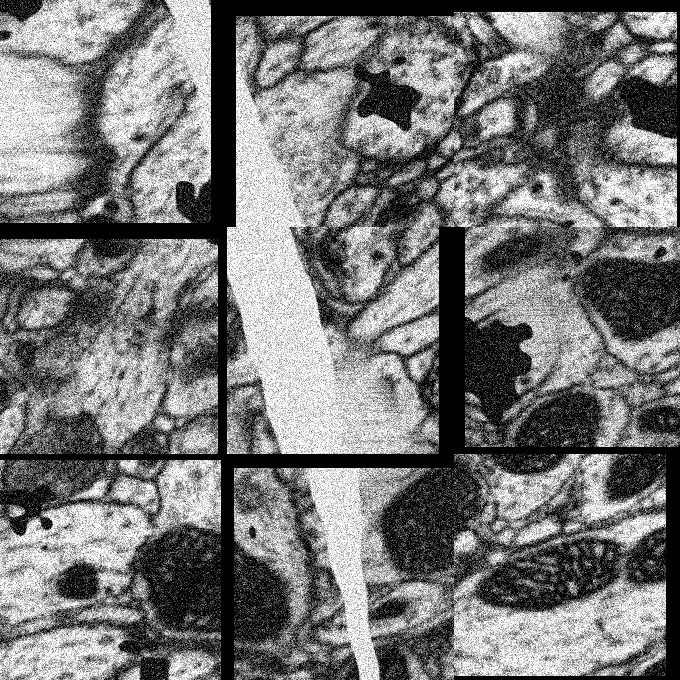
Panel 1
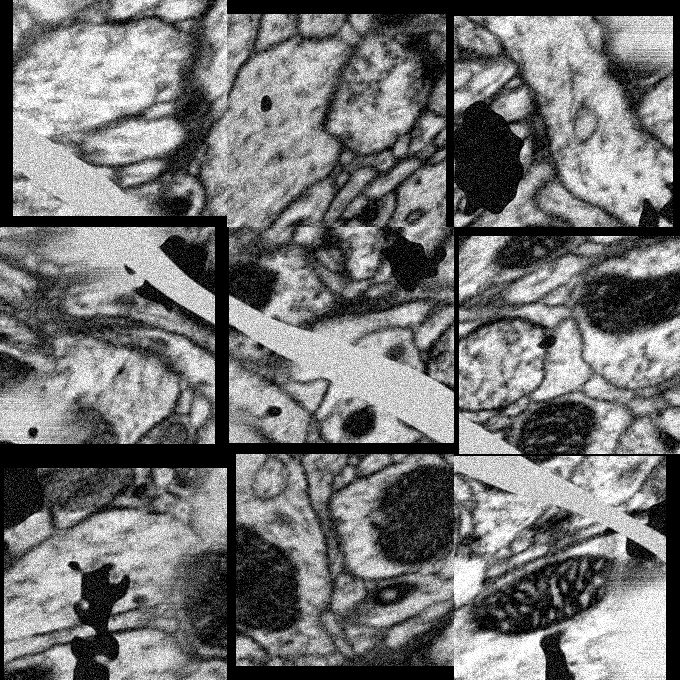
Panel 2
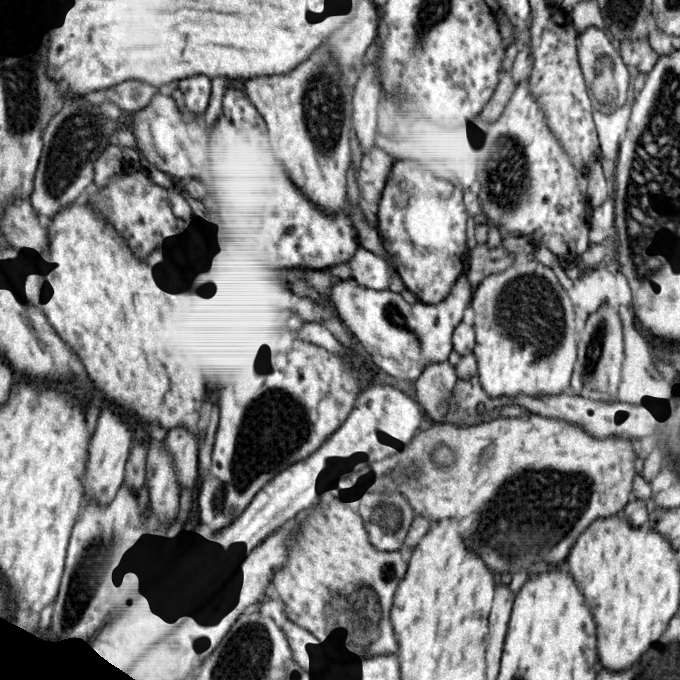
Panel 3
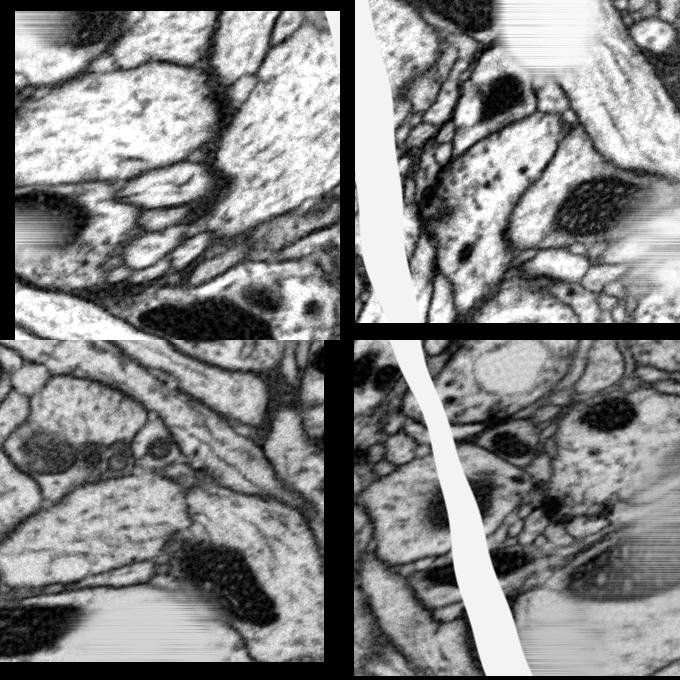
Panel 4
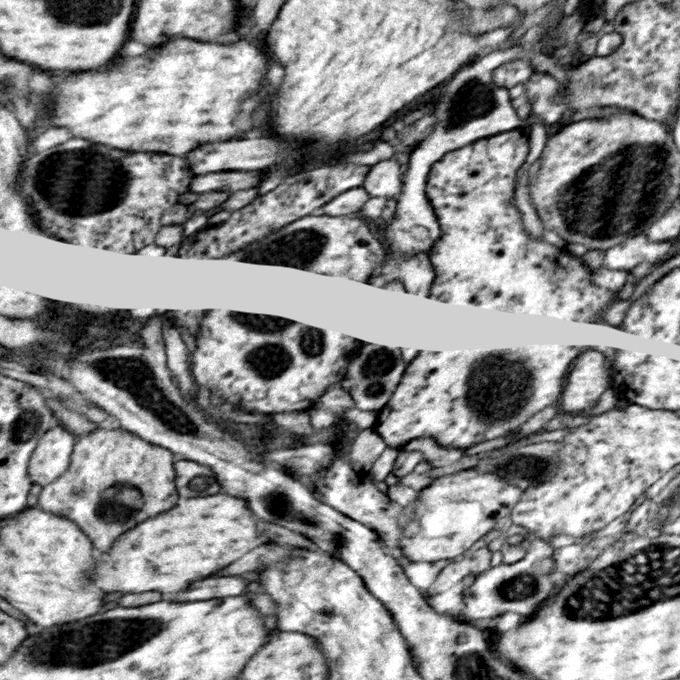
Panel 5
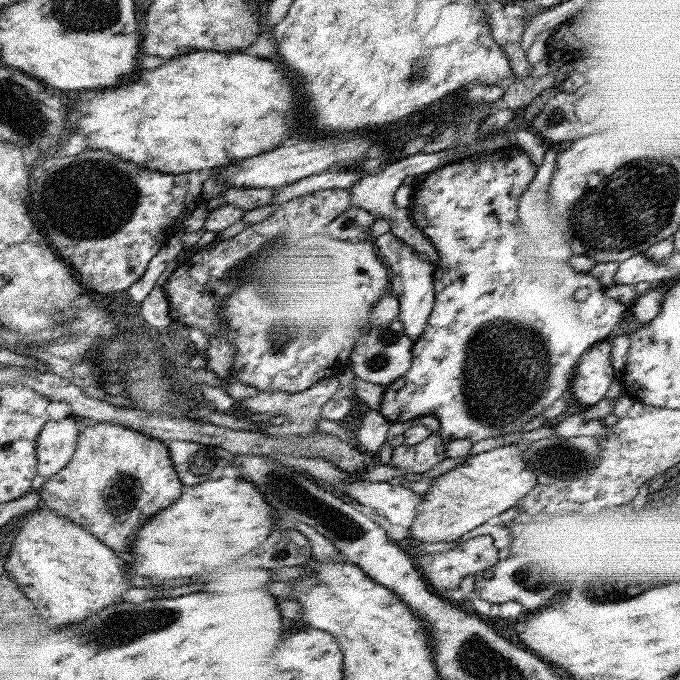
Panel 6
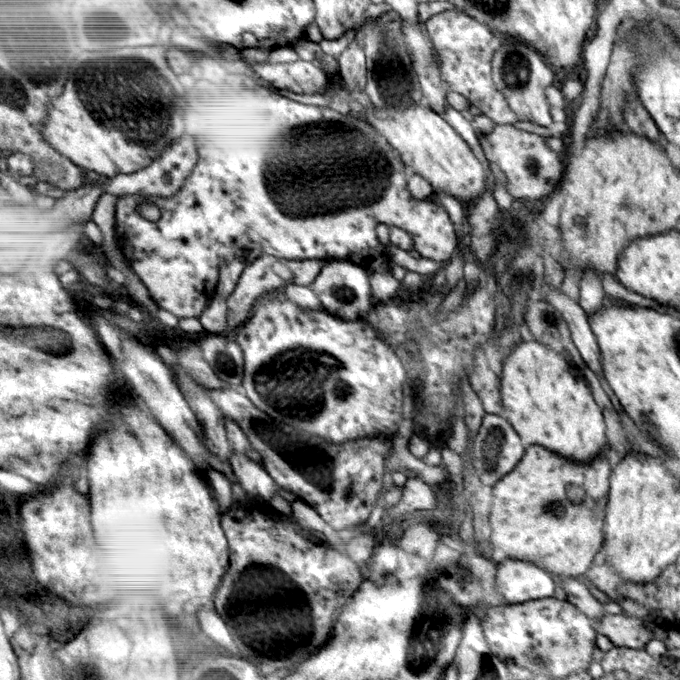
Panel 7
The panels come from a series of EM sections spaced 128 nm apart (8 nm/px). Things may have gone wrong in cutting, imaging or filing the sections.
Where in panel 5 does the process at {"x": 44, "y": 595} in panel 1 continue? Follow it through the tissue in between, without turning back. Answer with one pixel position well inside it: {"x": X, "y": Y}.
{"x": 202, "y": 535}

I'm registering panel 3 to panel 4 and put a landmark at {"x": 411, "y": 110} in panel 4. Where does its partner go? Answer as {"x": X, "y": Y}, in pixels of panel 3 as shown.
{"x": 162, "y": 228}

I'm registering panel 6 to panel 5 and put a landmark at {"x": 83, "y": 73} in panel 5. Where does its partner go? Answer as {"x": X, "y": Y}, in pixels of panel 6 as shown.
{"x": 82, "y": 84}

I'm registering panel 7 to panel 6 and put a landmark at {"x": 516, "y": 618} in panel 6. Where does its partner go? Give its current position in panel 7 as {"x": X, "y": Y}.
{"x": 558, "y": 94}

